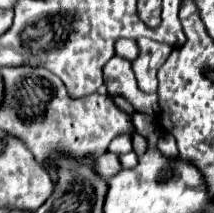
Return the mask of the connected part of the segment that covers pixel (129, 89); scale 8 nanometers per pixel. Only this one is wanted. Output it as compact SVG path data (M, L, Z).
M114 55L106 67L104 67L104 83L108 87L110 95L122 95L126 97L136 111L156 115L158 113L158 97L156 95L144 95L134 79L132 63L120 55Z

